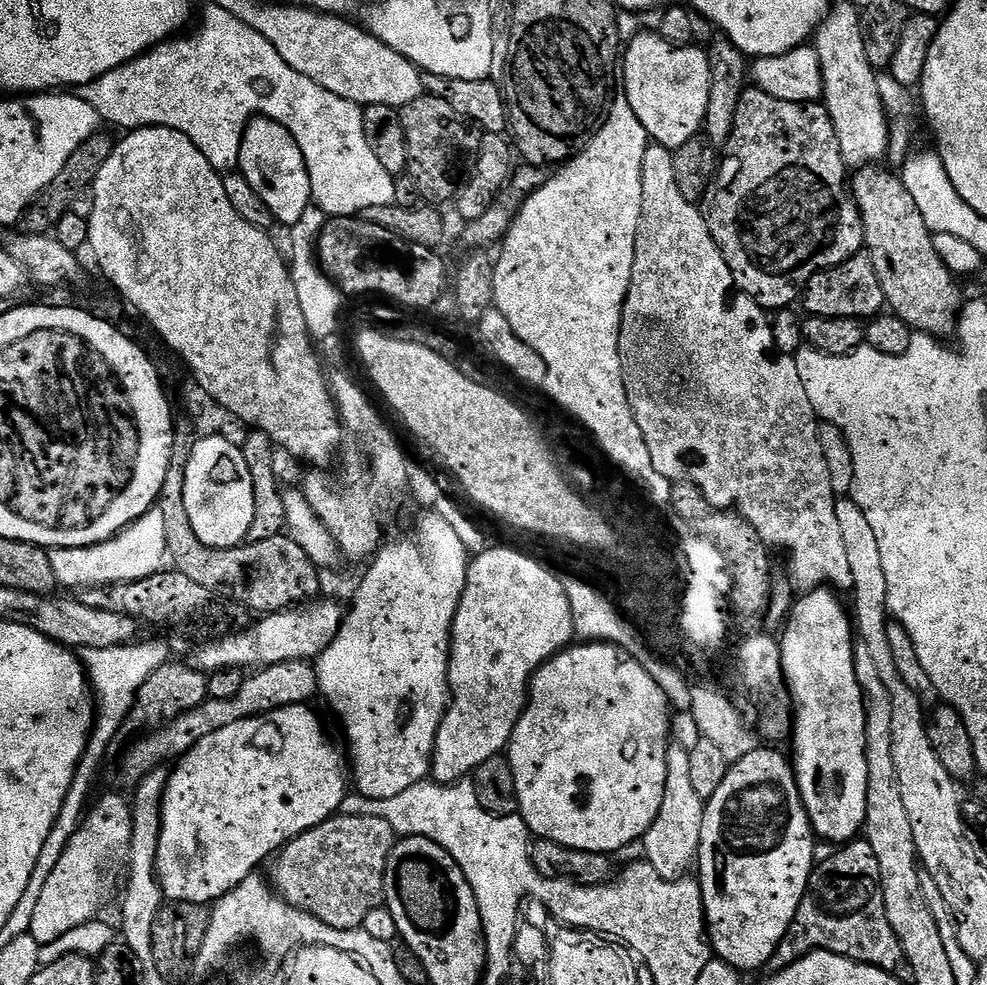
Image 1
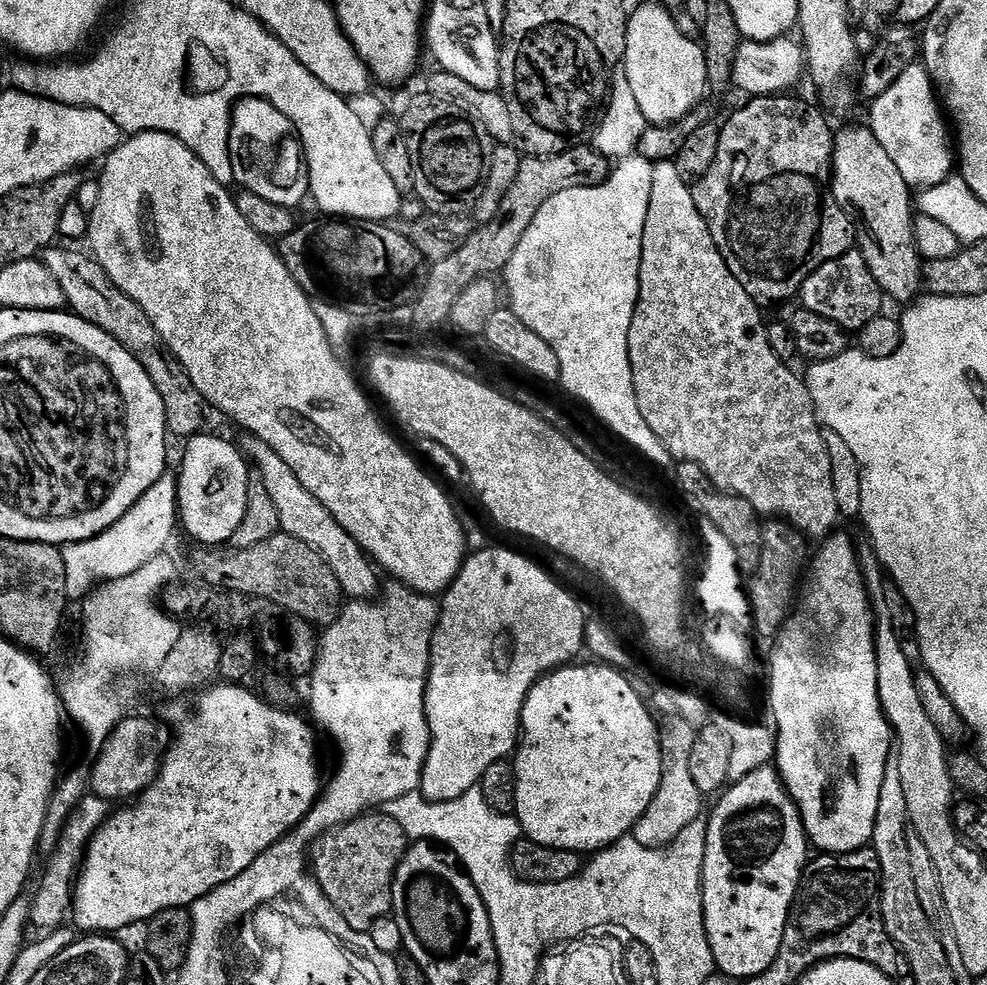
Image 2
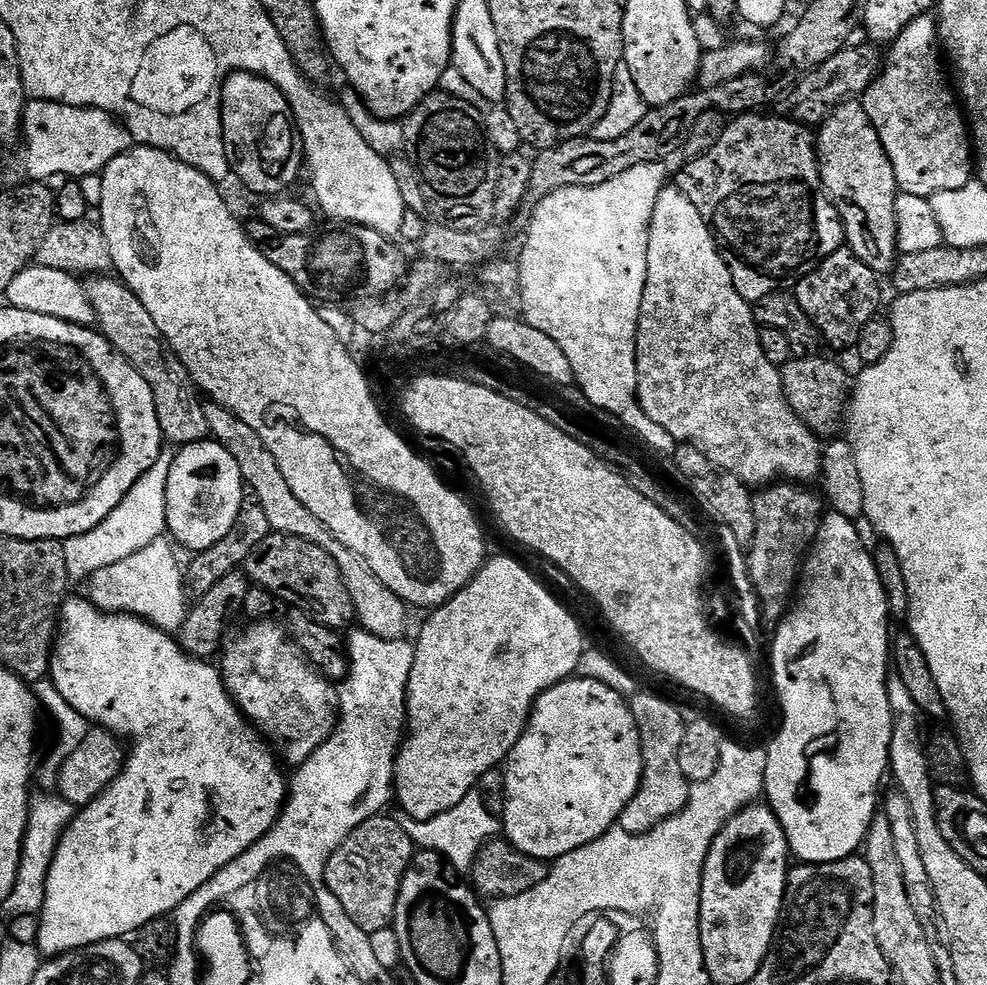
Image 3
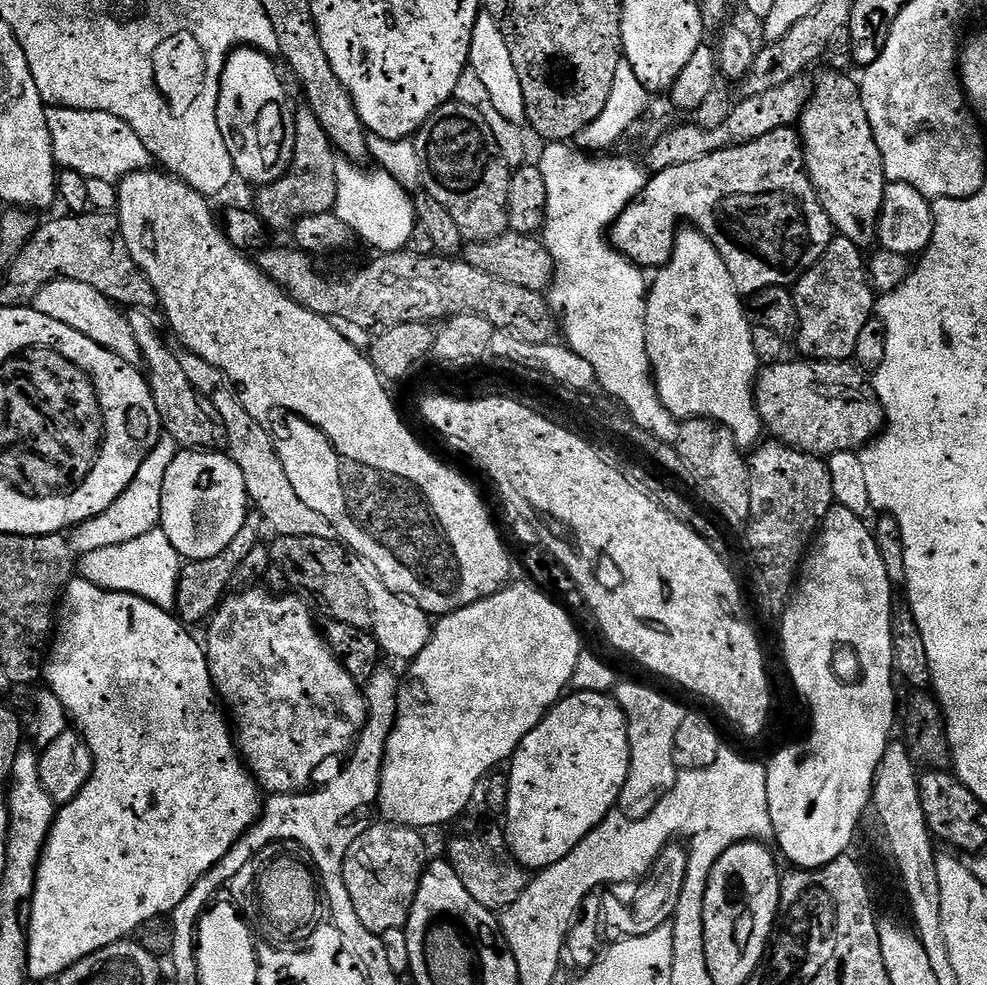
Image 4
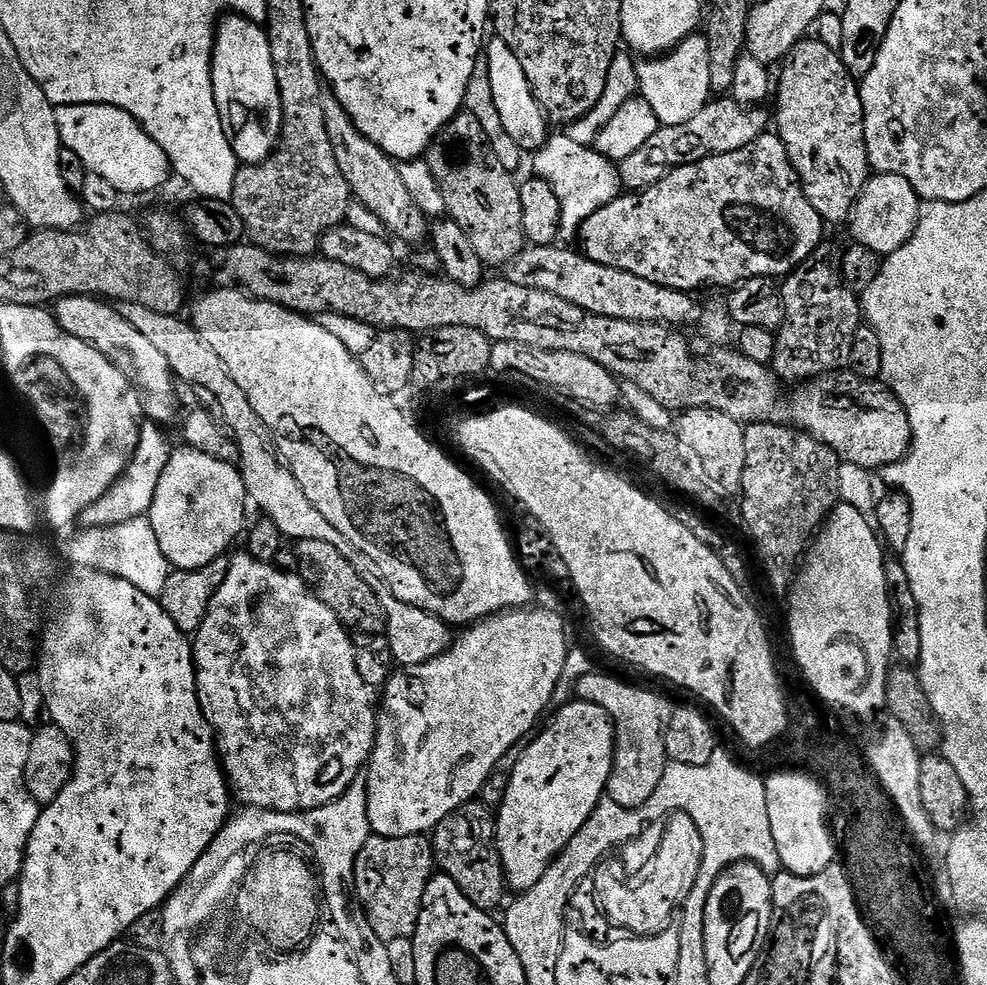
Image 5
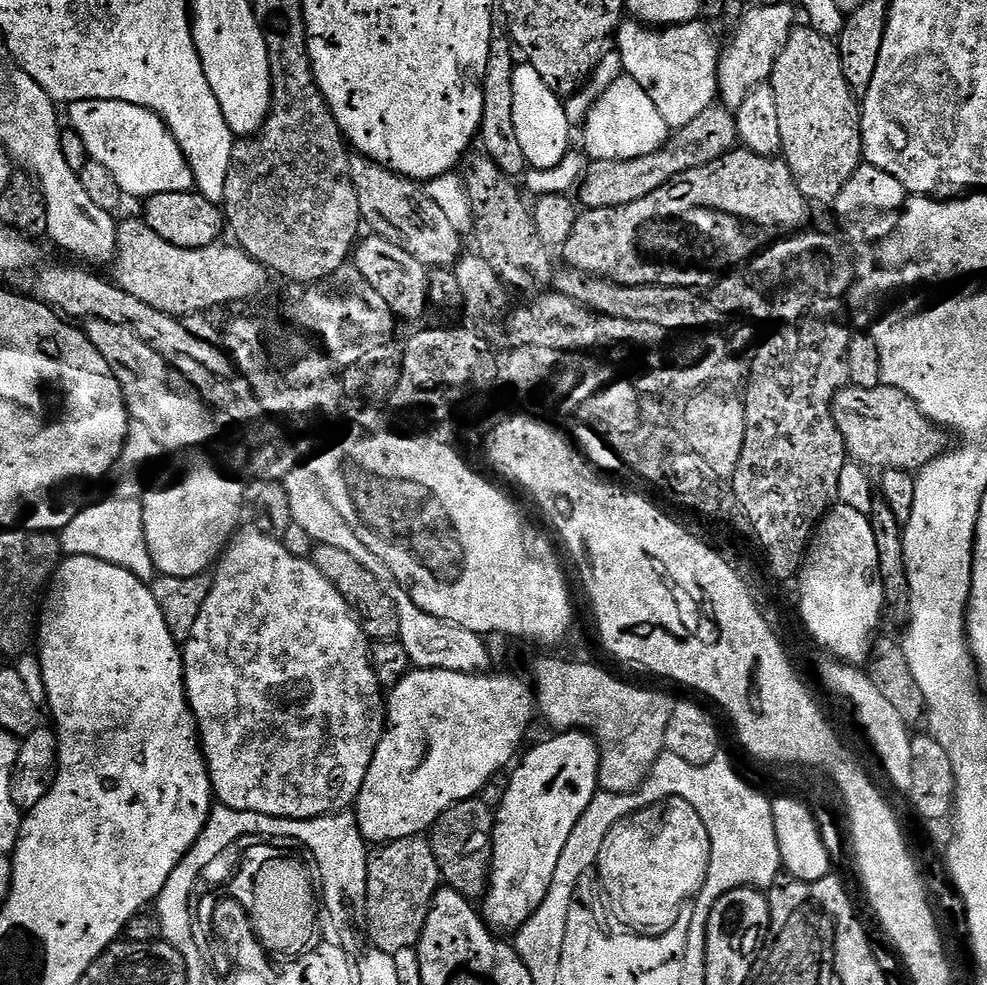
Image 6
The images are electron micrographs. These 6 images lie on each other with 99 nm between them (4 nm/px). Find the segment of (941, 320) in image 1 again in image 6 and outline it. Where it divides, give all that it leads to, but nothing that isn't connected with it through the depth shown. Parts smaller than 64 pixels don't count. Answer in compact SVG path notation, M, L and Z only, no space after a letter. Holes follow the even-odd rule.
M811 26L793 28L782 54L774 62L771 86L774 98L778 98L778 126L782 133L782 159L790 166L798 182L798 190L813 205L831 205L842 194L842 186L858 170L864 155L864 143L860 137L862 104L842 74L839 47L829 37L823 36Z

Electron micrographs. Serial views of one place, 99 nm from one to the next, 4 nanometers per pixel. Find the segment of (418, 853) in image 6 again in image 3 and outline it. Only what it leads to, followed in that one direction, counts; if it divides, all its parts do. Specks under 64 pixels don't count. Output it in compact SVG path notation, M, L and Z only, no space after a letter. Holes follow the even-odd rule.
M381 814L362 822L362 826L352 831L346 842L342 842L342 846L338 846L324 871L324 884L332 891L334 898L342 902L342 910L346 910L348 917L360 927L361 933L377 932L389 927L395 921L402 880L408 873L412 858L417 851L410 834L406 834L406 830L402 830L402 826L398 826L395 818L388 814Z

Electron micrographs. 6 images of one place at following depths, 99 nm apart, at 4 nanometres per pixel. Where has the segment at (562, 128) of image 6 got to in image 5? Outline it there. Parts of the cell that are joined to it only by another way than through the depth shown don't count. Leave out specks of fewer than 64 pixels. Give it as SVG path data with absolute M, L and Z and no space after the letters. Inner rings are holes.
M492 38L486 44L486 63L490 74L490 90L494 90L494 106L498 106L502 126L506 126L510 138L518 142L521 153L536 153L549 138L550 121L536 101L534 90L526 78L526 70L522 70L522 62L518 62L514 50L510 50L510 46L506 46L504 40Z

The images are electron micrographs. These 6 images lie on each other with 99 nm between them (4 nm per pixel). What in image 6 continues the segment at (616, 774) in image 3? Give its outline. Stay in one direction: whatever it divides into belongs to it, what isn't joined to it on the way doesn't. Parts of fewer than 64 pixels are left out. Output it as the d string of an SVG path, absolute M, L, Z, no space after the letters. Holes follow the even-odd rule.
M579 730L561 732L553 737L553 740L544 740L537 748L523 753L524 761L522 756L515 765L516 773L511 773L506 798L494 816L492 875L488 877L488 890L482 897L482 915L493 929L501 933L521 928L532 917L534 910L542 906L546 890L550 890L554 870L558 867L558 858L562 858L562 850L570 834L580 826L582 814L588 812L590 802L598 795L600 749L596 747L595 740Z

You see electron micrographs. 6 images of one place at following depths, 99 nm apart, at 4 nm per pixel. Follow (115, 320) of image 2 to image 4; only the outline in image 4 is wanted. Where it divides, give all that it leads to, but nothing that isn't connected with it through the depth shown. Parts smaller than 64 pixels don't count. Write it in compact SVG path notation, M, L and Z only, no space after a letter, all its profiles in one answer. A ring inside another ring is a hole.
M131 309L127 313L128 325L134 333L135 341L138 342L141 361L149 378L161 429L165 435L174 438L179 449L225 451L228 439L225 438L224 428L200 404L201 397L183 373L179 355L166 344L149 316L151 315L143 309Z

